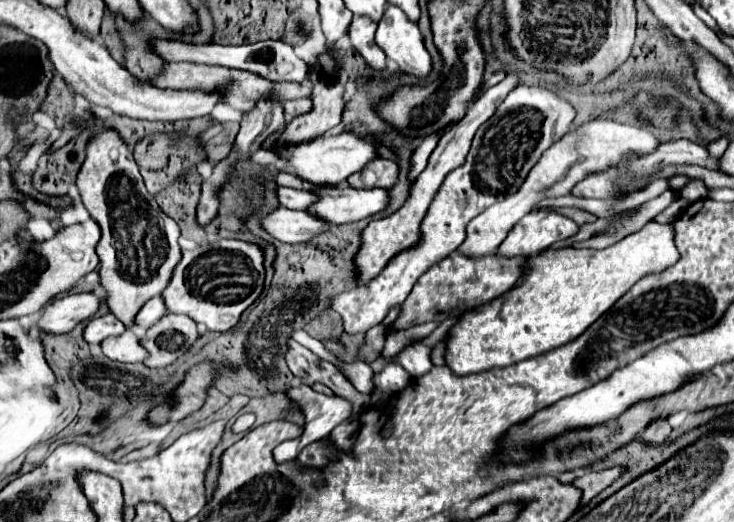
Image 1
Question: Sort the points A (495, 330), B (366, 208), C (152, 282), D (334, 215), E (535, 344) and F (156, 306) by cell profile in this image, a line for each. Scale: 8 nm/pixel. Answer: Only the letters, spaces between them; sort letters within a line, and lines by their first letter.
A E
B D
C
F

